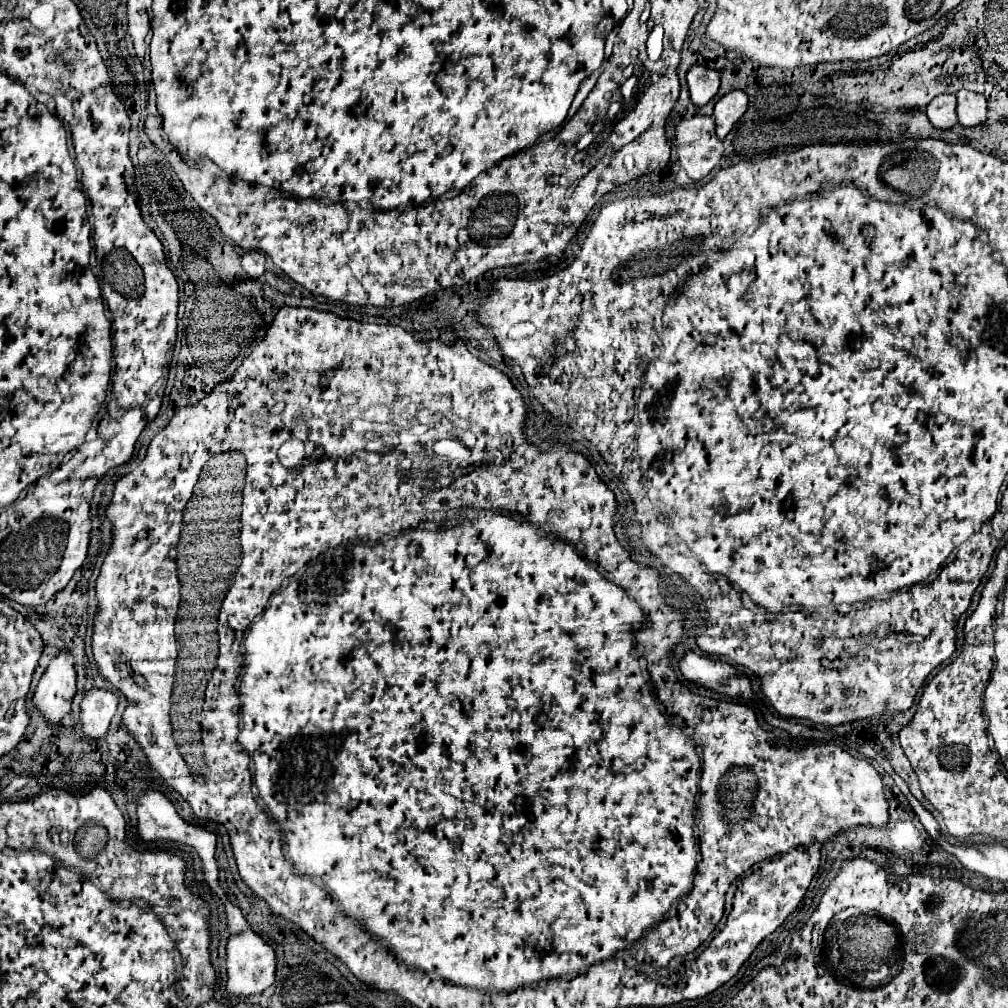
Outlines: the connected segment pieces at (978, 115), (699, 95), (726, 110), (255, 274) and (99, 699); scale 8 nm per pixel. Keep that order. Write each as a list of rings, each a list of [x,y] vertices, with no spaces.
[[[966,89],[958,91],[956,95],[958,95],[958,123],[962,127],[976,127],[988,119],[984,95],[978,95]]]
[[[696,65],[688,71],[686,75],[688,79],[688,87],[690,87],[690,97],[694,105],[706,105],[716,93],[718,93],[718,85],[720,85],[720,75],[714,69]]]
[[[730,91],[716,101],[714,119],[716,119],[716,137],[724,139],[734,123],[746,113],[748,95],[744,91]]]
[[[258,251],[244,253],[244,255],[242,255],[242,267],[246,269],[246,273],[248,273],[252,279],[262,277],[264,271],[266,271],[266,257],[264,257],[264,253],[258,253]]]
[[[98,687],[90,689],[82,699],[82,715],[80,715],[82,731],[92,739],[106,735],[110,719],[116,713],[116,707],[118,707],[116,693]]]

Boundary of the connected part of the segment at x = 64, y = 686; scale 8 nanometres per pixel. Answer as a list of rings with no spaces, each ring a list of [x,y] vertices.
[[[70,651],[58,653],[40,677],[32,703],[50,721],[60,723],[70,713],[76,691],[76,669]]]

